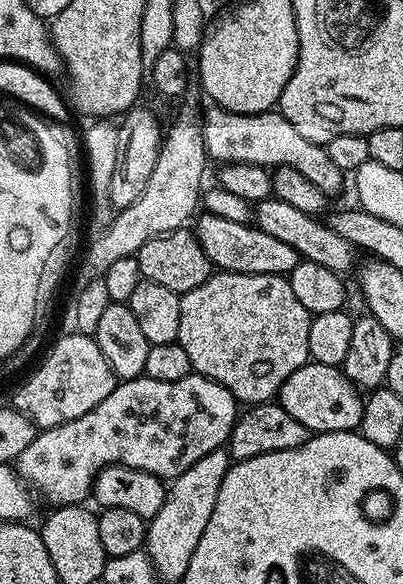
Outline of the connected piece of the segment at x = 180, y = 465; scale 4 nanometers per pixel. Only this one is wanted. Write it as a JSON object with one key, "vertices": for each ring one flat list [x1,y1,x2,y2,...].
{"vertices":[[193,371,184,379,176,379,176,383,160,383,145,375,119,380,112,395,96,403,88,415,37,433,25,451,20,451,16,472,35,494,38,492,47,501,47,506,80,505,91,496,96,474,108,465,132,467,163,479,180,476,196,459,204,459,204,455,229,442,239,416,239,402,224,386]]}

